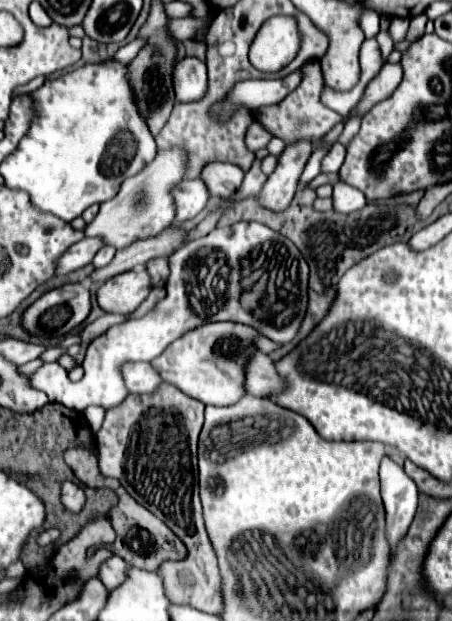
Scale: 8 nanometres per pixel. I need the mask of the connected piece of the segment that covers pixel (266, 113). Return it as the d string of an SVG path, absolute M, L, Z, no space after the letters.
M306 62L306 66L302 66L304 70L304 78L300 82L300 86L290 92L280 104L274 104L274 106L262 106L254 112L256 120L270 132L274 134L276 138L284 140L286 144L294 144L294 142L300 142L300 140L318 140L322 138L328 130L332 130L336 124L342 122L342 116L332 112L332 110L326 110L320 102L318 102L318 80L322 78L322 72L320 72L320 64L318 62Z

